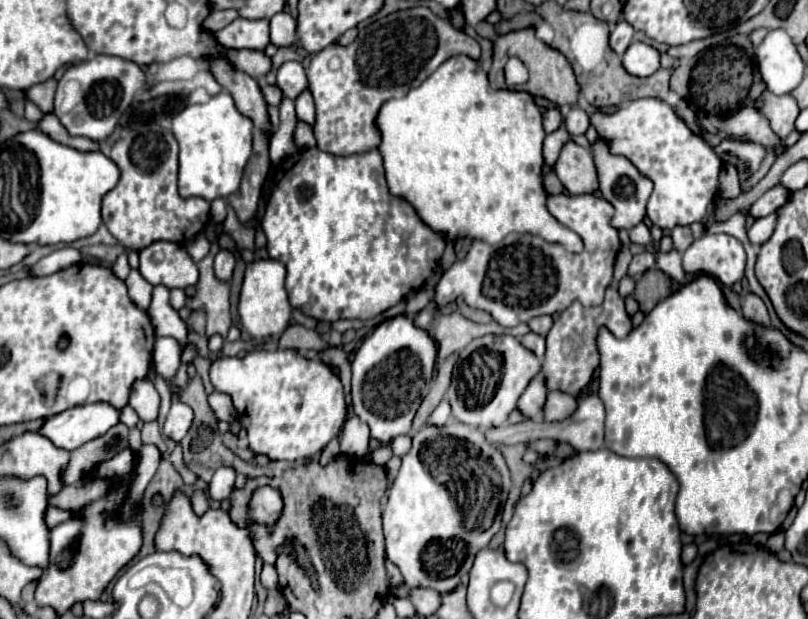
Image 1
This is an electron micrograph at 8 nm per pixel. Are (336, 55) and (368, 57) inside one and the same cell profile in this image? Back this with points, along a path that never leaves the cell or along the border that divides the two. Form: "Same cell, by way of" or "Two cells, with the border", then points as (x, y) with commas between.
Same cell, by way of (355, 45)

